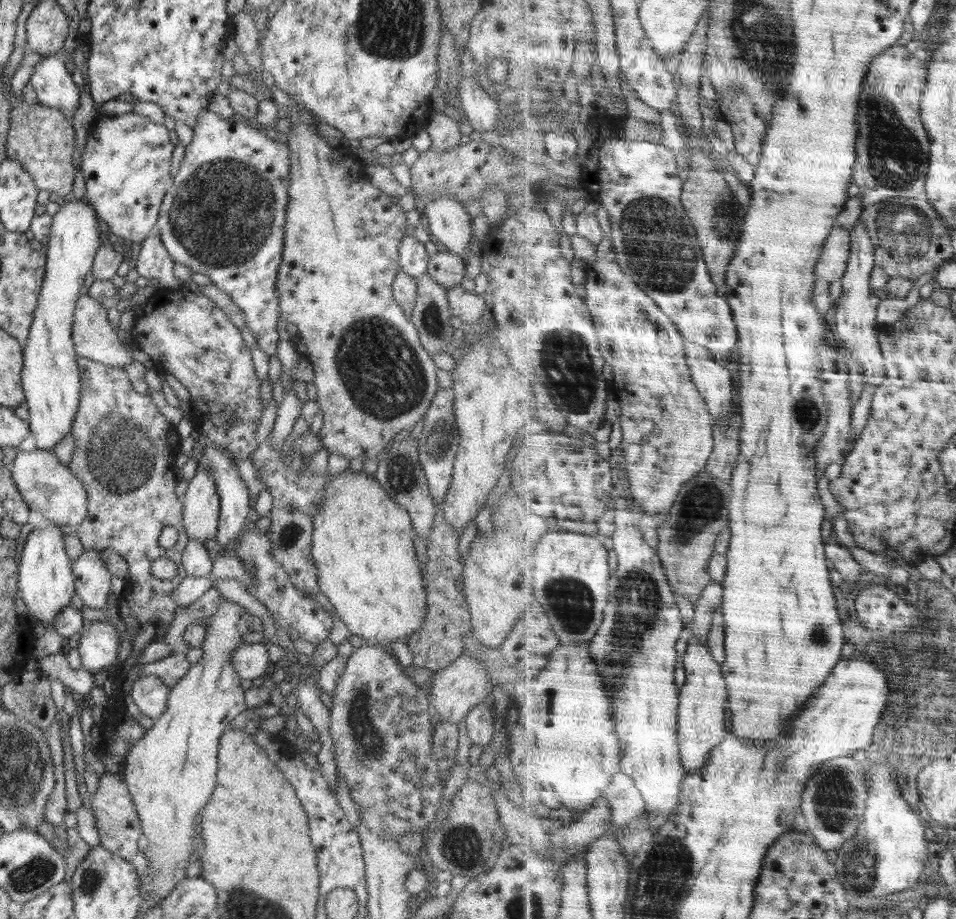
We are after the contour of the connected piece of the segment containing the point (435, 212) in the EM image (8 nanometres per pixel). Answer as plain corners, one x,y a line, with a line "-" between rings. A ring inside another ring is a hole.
440,196
427,201
424,214
428,218
428,231
432,239
461,259
468,256
468,246
472,244
472,219
463,203

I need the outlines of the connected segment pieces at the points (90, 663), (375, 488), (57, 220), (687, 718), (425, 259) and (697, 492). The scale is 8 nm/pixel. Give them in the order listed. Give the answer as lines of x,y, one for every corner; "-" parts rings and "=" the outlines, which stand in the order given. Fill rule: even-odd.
101,621
86,622
81,634
77,650
82,668
92,674
100,671
112,674
118,665
116,660
120,648
114,626
=
349,468
342,474
330,474
325,496
318,508
317,515
313,517
314,526
312,534
312,557
316,564
319,590
336,610
337,617
346,624
351,634
356,634
366,640
370,645
382,646
389,648
392,642
407,642
408,636
412,632
418,632
420,626
424,624
424,616
428,612
428,599
426,599
426,591
424,591
424,579
421,575
420,564
414,551
415,528
412,525
409,512
404,508
395,504
388,494
381,488
373,475
369,475
365,471
362,473
354,473
=
83,196
80,199
70,199
60,207
56,214
51,216
51,228
46,252
46,272
44,272
44,282
38,294
38,304
34,312
34,320
28,332
28,342
23,347
24,360
22,360
22,386
25,394
25,405
29,410
29,430
36,439
37,449
53,452
56,444
67,435
71,435
72,426
76,421
76,412
80,404
80,371
77,359
80,357
76,353
72,340
72,323
76,301
84,292
84,278
91,272
94,256
100,248
100,222
94,211
94,207
=
692,634
684,667
687,670
688,682
681,691
681,708
679,711
679,739
683,748
684,768
690,774
696,773
711,762
712,751
724,739
730,736
728,730
728,712
731,692
728,688
724,666
712,654
708,641
=
412,232
404,236
398,245
399,264
410,277
418,279
427,274
429,259
424,243
418,241
=
702,471
700,475
692,479
691,482
683,489
679,500
671,510
666,523
658,528
658,545
659,555
663,560
663,565
667,570
667,575
672,588
676,594
690,600
695,606
702,599
704,591
708,585
714,582
712,580
710,569
713,556
717,553
716,543
719,542
720,535
726,531
731,523
731,501
733,500
733,489
728,481
716,478
708,471

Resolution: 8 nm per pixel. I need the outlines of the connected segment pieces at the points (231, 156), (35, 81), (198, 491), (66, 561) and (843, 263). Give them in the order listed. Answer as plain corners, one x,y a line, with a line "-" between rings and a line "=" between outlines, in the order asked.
208,111
201,114
196,120
196,126
194,126
194,136
192,136
192,142
185,148
184,158
180,162
180,167
178,173
174,178
172,178
172,187
170,190
166,191
164,195
163,202
161,204
161,208
159,211
159,218
157,220
157,224
155,227
160,232
160,239
162,239
162,244
166,247
168,254
170,254
171,259
178,264
184,264
195,273
200,272
200,274
206,274
211,279
212,284
216,285
220,290
223,290
230,296
232,302
237,304
240,307
240,310
244,313
245,316
245,326
248,327
248,330
254,334
254,338
256,338
256,346
268,356
268,358
276,358
276,350
277,344
280,342
278,331
276,330
278,325
282,325
280,321
280,306
278,306
278,292
276,292
276,277
278,276
278,269
280,268
280,263
282,262
282,251
283,251
283,240
285,236
285,215
284,211
286,210
286,206
288,202
288,176
290,176
290,147
286,145
286,143
282,143
279,141
272,140
265,135
264,128
260,128
258,125
251,125
249,123
242,123
242,122
230,122
230,120
224,120
223,117
218,116
215,112
=
62,55
43,56
29,83
44,105
69,115
80,106
80,87
73,82
73,74
66,69
=
198,465
196,475
188,482
188,491
182,500
182,517
188,540
205,542
216,538
221,503
212,473
=
51,523
44,529
34,528
26,539
18,566
19,594
30,614
36,616
44,626
54,625
56,615
71,604
71,598
75,593
73,564
64,549
65,531
67,531
66,526
56,523
=
838,224
824,248
816,274
830,282
843,280
852,258
853,236

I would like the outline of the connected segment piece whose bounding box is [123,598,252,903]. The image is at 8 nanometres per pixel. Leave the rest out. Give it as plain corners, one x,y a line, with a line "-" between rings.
222,598
216,612
208,617
206,636
200,644
204,658
191,665
188,672
171,687
168,694
167,710
147,729
144,736
135,742
134,748
126,758
124,780
127,784
136,814
142,828
142,852
136,862
144,867
144,873
138,876
140,891
148,892
156,903
165,900
180,880
187,878
186,868
198,854
196,852
196,816
204,812
204,804
208,804
217,782
217,760
220,736
230,728
235,716
247,710
244,689
240,686
240,678
232,668
232,653
236,647
244,644
244,633
252,631
248,624
248,610
232,600

